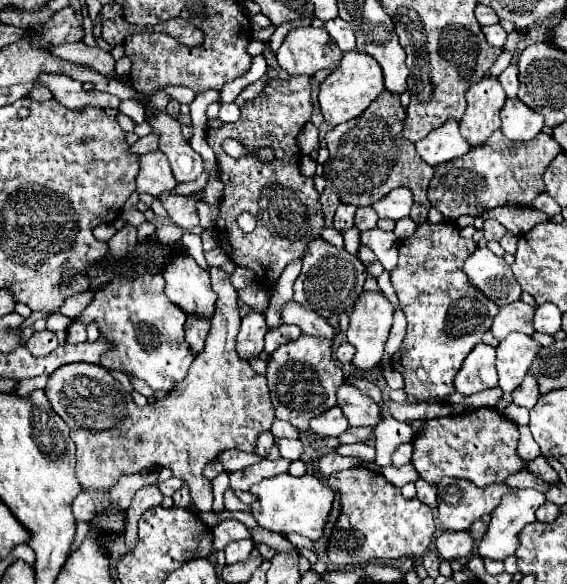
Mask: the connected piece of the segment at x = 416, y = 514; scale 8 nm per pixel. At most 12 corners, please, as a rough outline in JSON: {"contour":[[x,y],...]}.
{"contour":[[364,467],[340,493],[326,555],[338,567],[420,557],[432,509]]}

